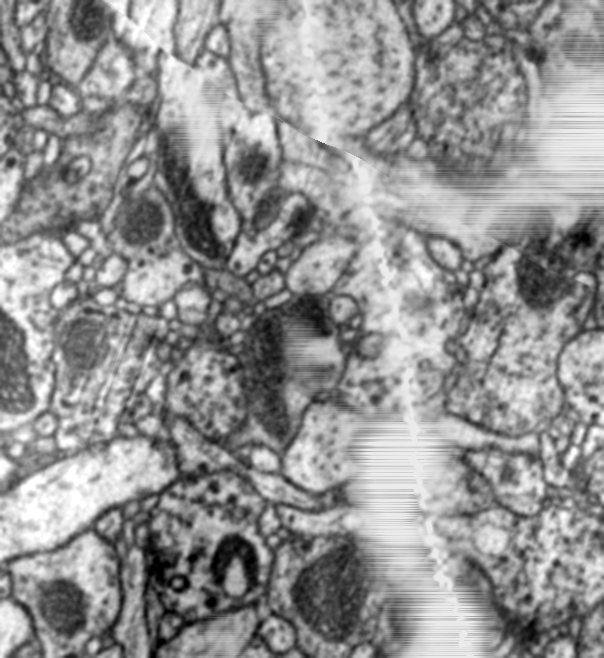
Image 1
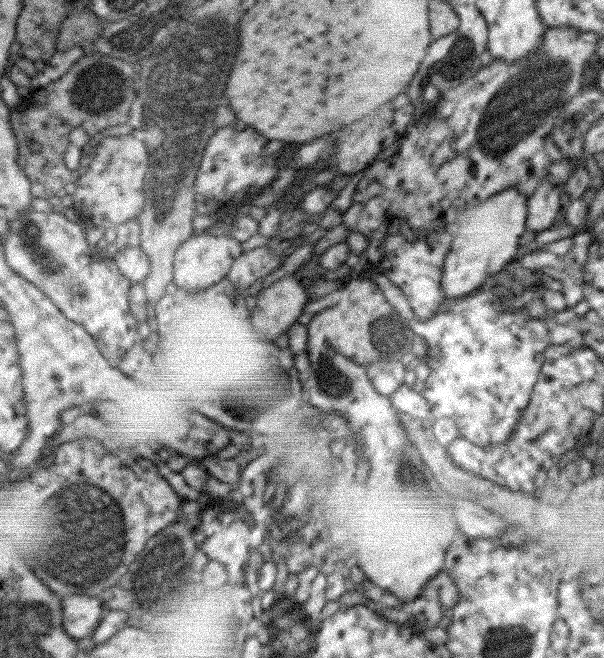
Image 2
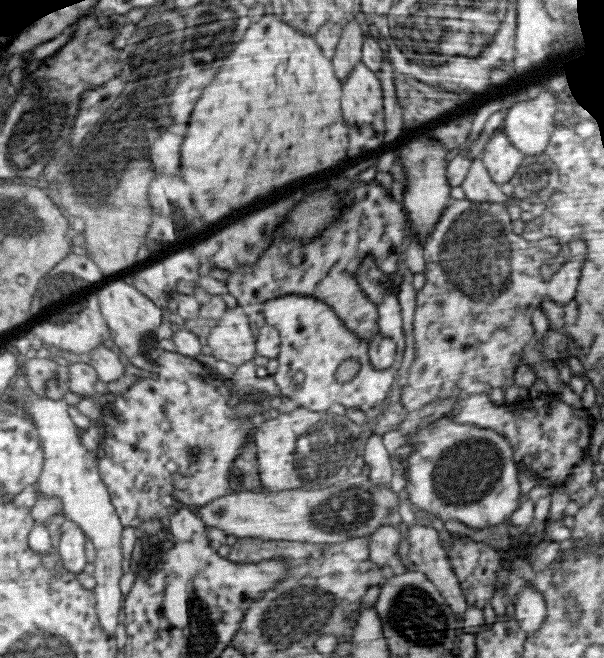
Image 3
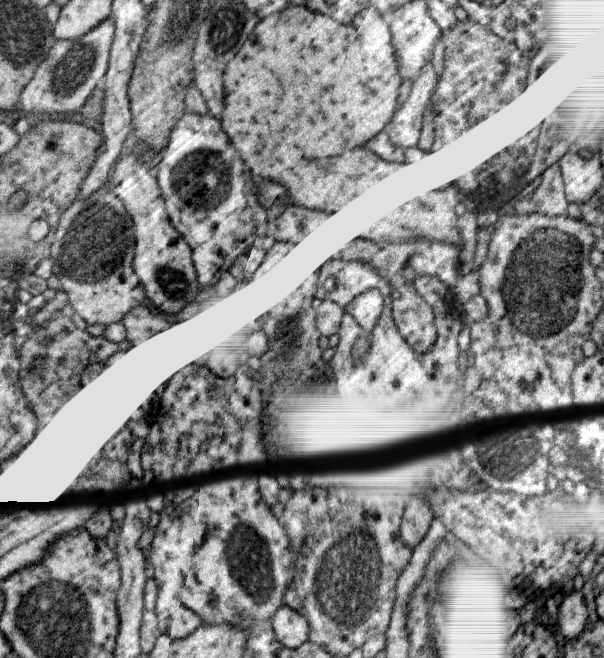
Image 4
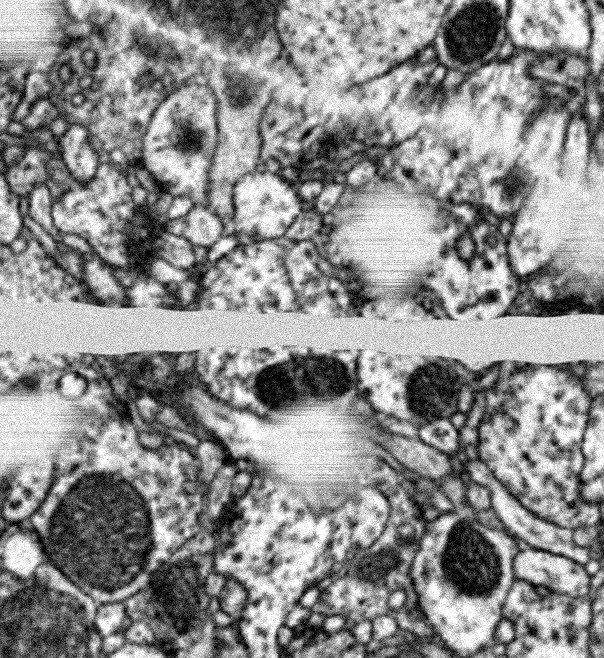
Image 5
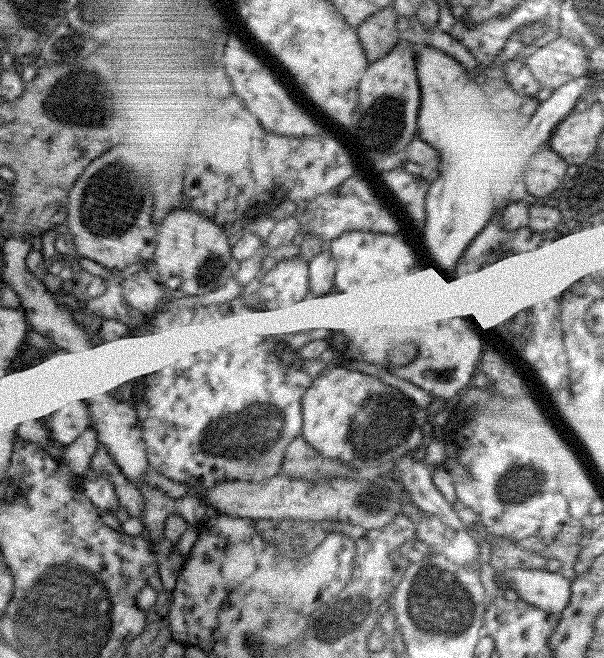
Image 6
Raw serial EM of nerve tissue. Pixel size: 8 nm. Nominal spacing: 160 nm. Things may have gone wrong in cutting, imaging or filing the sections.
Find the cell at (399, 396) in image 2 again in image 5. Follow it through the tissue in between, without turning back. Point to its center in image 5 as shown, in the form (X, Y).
(540, 534)

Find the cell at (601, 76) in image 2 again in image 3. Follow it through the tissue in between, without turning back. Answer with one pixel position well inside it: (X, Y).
(527, 125)

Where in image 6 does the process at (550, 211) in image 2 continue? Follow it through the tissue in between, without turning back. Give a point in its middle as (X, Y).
(548, 113)

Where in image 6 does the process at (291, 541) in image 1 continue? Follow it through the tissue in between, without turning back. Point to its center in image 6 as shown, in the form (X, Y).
(335, 638)

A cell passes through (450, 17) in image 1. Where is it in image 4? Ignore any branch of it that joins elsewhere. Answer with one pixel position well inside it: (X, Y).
(414, 33)

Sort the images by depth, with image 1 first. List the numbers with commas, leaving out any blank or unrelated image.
1, 4, 3, 6, 5, 2

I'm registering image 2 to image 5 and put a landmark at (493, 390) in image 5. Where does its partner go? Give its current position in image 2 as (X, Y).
(442, 338)

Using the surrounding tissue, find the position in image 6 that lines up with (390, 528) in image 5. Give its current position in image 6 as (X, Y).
(355, 577)

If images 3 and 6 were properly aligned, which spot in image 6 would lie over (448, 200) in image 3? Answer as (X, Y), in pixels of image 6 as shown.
(481, 209)

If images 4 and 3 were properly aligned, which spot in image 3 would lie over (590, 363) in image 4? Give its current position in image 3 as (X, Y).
(533, 323)

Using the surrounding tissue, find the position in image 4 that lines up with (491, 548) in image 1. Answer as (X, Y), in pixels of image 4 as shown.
(501, 527)

